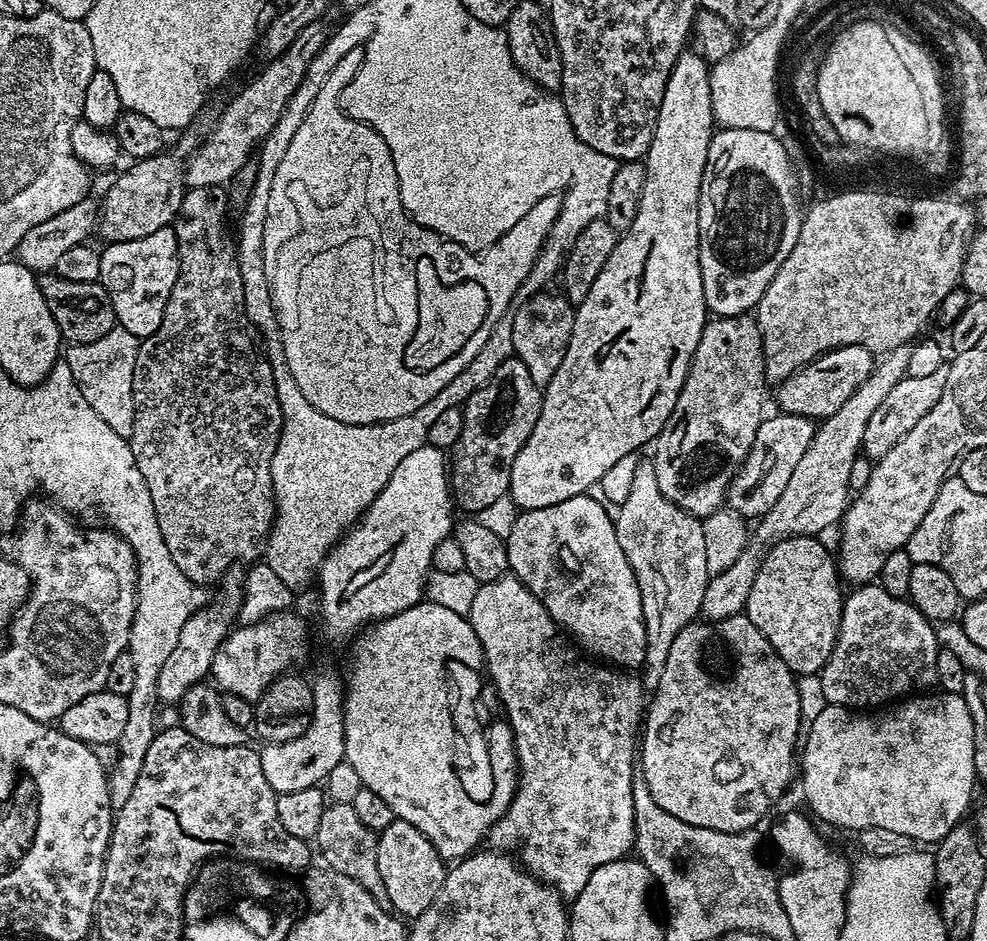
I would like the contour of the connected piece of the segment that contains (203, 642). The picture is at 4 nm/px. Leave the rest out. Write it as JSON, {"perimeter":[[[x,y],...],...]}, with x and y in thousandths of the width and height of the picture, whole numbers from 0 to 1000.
{"perimeter":[[[231,610],[226,613],[225,622],[227,621],[227,630],[225,630],[224,633],[216,640],[216,642],[214,639],[214,641],[212,641],[206,648],[200,648],[200,650],[198,650],[196,655],[190,658],[190,660],[188,661],[188,665],[184,665],[184,674],[180,674],[180,687],[176,687],[176,692],[172,694],[172,699],[168,699],[168,704],[164,704],[164,712],[160,712],[160,725],[158,726],[158,742],[163,749],[177,749],[182,743],[184,743],[184,741],[186,741],[187,738],[189,738],[189,735],[191,735],[191,733],[194,733],[194,731],[196,731],[197,728],[204,726],[204,724],[206,724],[208,719],[210,719],[212,715],[214,715],[215,705],[217,704],[217,695],[225,687],[225,682],[229,679],[229,677],[231,677],[231,673],[233,671],[233,664],[231,664],[231,662],[234,661],[235,655],[237,659],[237,651],[240,649],[240,647],[242,647],[245,641],[244,613],[241,614],[235,611],[236,610]]]}

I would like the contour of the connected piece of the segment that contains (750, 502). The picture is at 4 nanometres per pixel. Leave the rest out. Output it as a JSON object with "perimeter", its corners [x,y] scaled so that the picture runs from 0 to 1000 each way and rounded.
{"perimeter":[[[785,441],[771,446],[764,461],[764,474],[738,518],[737,539],[755,550],[772,549],[778,545],[780,538],[784,538],[784,533],[788,533],[792,521],[796,521],[800,512],[800,504],[804,504],[813,482],[817,482],[827,461],[828,452],[816,442]]]}

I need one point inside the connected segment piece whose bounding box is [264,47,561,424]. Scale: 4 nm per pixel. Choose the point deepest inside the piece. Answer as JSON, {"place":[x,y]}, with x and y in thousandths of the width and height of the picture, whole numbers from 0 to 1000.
{"place":[339,224]}

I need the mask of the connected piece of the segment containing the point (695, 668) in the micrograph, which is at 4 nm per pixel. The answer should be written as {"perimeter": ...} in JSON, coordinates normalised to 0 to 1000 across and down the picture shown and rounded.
{"perimeter":[[[751,652],[693,666],[683,678],[667,722],[646,787],[646,816],[663,852],[675,865],[683,865],[704,880],[733,884],[765,881],[782,849],[797,840],[802,824],[809,820],[813,766],[807,719],[788,699],[772,670]]]}

